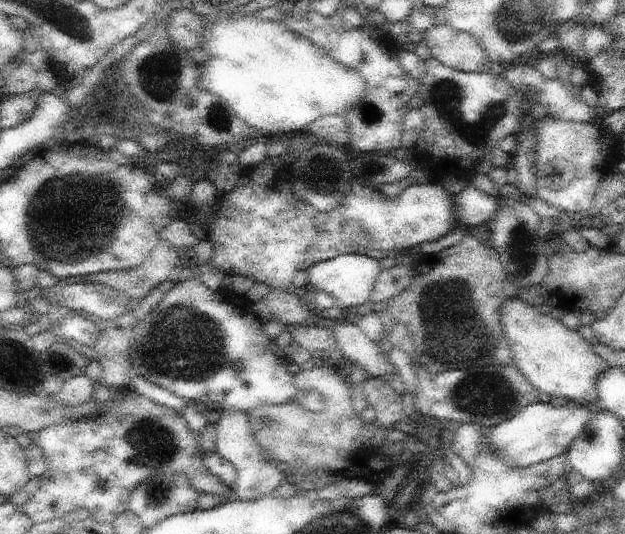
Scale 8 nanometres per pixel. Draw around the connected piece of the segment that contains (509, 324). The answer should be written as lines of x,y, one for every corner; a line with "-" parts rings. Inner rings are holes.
517,297
508,298
503,302
500,308
500,319
505,331
505,340
507,340
511,349
514,363
521,369
521,372
527,377
527,380
536,386
540,392
546,392
551,396
562,396
570,401
588,405
596,398
597,378
609,367
606,360
595,353
593,346
579,333
578,330
569,329
563,325
560,320
551,316
551,313
543,314
539,312
537,306

